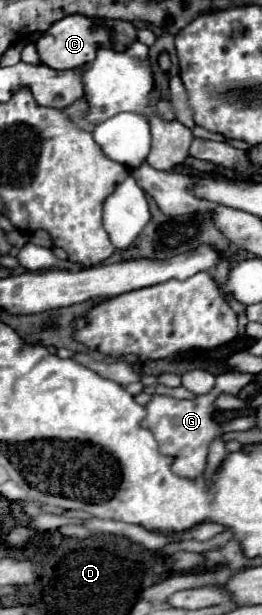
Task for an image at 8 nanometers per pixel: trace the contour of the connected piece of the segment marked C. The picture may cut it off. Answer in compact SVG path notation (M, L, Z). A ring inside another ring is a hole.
M67 16L59 22L55 22L43 36L37 40L37 52L43 64L55 70L69 70L79 68L89 62L93 62L93 56L97 54L97 44L109 44L109 36L113 36L111 26L101 18L89 18L89 16ZM93 24L101 24L101 28L93 28Z

